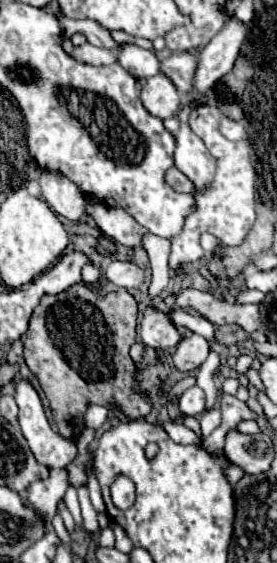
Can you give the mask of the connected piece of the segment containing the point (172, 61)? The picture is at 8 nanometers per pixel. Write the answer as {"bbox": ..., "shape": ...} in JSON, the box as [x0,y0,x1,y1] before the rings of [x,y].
{"bbox":[159,53,197,93],"shape":[[[173,53],[165,61],[161,61],[159,71],[179,89],[179,93],[189,93],[195,65],[197,61],[191,53]]]}

